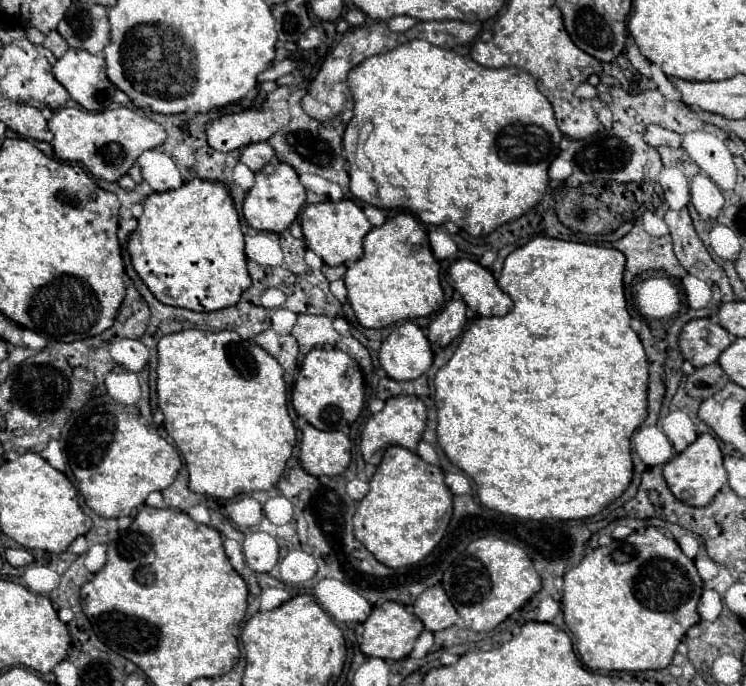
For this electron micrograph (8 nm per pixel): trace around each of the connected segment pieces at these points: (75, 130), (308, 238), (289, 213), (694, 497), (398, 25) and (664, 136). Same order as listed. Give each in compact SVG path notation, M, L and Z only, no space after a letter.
M59 108L49 118L49 130L55 136L51 144L61 160L81 162L93 176L111 182L129 172L141 152L161 146L167 140L167 132L161 124L133 112L131 108L103 112L89 112L85 108Z
M343 198L339 202L323 200L317 204L307 204L301 210L301 226L307 248L331 266L359 258L363 254L363 236L371 230L371 222L363 214L363 210L349 198Z
M269 162L267 166L263 166L263 170L257 172L255 186L246 192L242 207L243 216L255 230L283 232L289 228L291 222L297 220L301 208L305 205L305 196L307 190L289 164Z
M699 434L697 440L687 446L685 452L677 454L671 462L663 464L663 476L671 488L671 492L685 504L705 506L709 504L719 488L727 482L727 470L723 466L723 456L717 440L711 434Z
M393 16L393 18L389 20L389 28L391 28L393 32L405 32L405 30L409 30L415 22L417 22L417 20L411 18L411 16Z
M649 126L643 134L645 142L653 148L659 148L659 146L671 146L671 148L677 148L683 140L681 134L673 132L673 130L667 130L663 126Z

